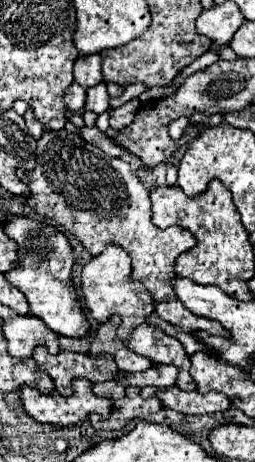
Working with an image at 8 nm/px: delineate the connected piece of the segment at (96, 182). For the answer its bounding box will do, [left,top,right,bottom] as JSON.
[18,131,228,337]

